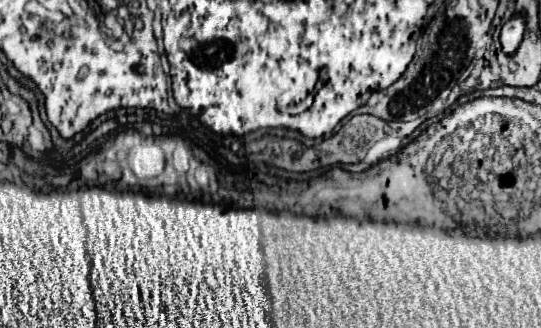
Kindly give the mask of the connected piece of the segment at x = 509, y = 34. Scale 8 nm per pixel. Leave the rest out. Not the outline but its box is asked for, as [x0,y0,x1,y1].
[500,16,524,54]

